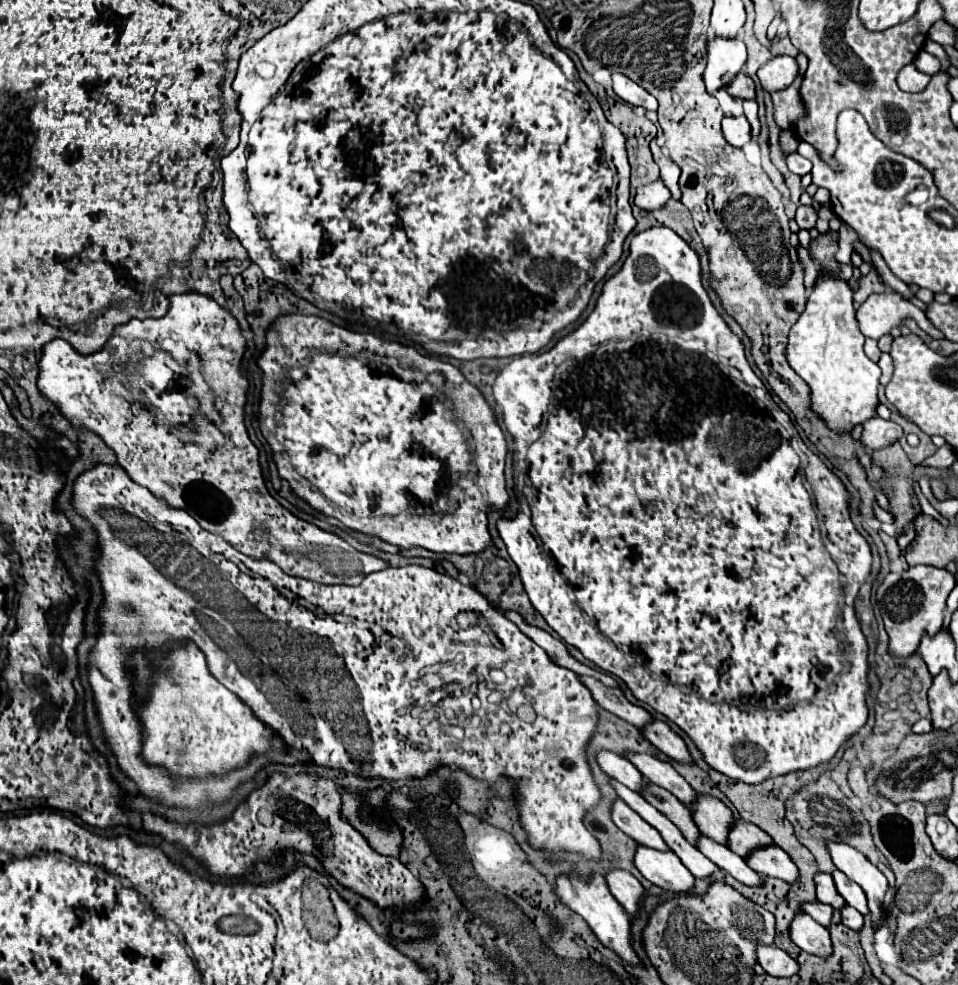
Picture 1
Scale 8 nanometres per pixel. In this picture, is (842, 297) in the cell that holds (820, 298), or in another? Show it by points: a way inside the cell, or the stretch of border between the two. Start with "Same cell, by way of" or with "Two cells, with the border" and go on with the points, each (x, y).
Same cell, by way of (831, 295)

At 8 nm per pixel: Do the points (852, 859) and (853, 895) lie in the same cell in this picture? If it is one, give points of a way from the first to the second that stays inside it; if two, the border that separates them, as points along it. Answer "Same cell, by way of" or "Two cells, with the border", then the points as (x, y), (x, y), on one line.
Two cells, with the border (835, 869), (846, 874), (852, 882), (855, 882), (862, 888), (867, 898), (870, 915)

